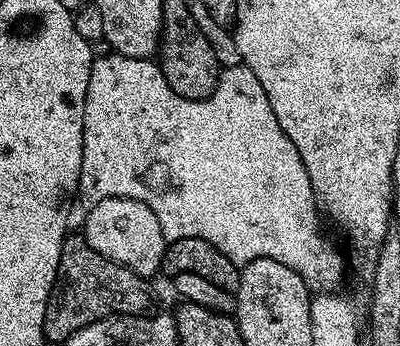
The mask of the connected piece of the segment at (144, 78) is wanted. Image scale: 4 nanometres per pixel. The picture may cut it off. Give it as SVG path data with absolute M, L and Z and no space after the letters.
M106 52L106 55L95 57L88 76L88 92L84 104L84 120L80 124L82 130L82 167L78 170L78 194L93 204L109 198L131 198L140 200L156 212L156 220L160 220L160 232L164 232L167 243L185 238L208 240L212 248L220 248L228 260L232 260L239 268L257 258L280 260L280 264L288 264L292 272L303 278L306 285L314 292L334 292L339 289L346 270L342 258L334 254L332 247L326 243L322 235L322 226L318 223L320 207L314 197L314 189L308 180L308 172L300 160L300 152L296 152L296 144L284 136L284 128L280 128L280 120L276 120L276 112L272 112L272 104L268 104L268 96L264 96L264 88L260 88L260 80L244 65L227 66L218 75L218 83L214 91L200 100L188 100L180 96L162 74L161 65L149 58L129 58L123 54Z

